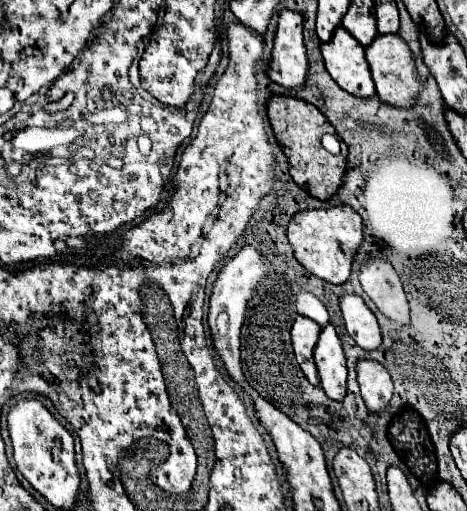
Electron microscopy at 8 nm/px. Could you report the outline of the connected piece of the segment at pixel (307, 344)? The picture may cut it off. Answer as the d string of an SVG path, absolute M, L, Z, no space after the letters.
M302 315L296 317L292 325L292 345L294 345L296 361L312 385L320 385L320 377L316 373L316 365L312 357L314 345L318 341L318 333L320 333L320 325L316 325L312 319L306 319Z

